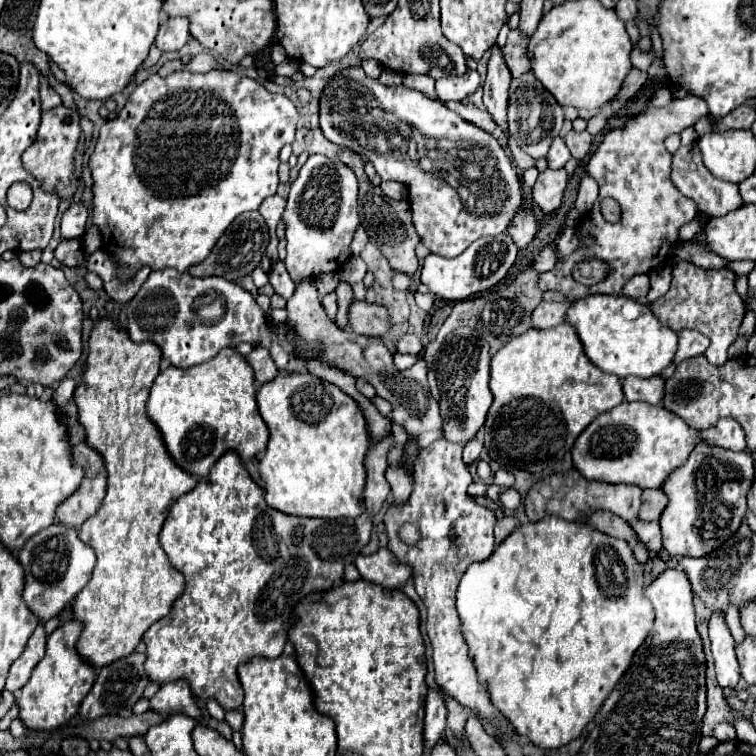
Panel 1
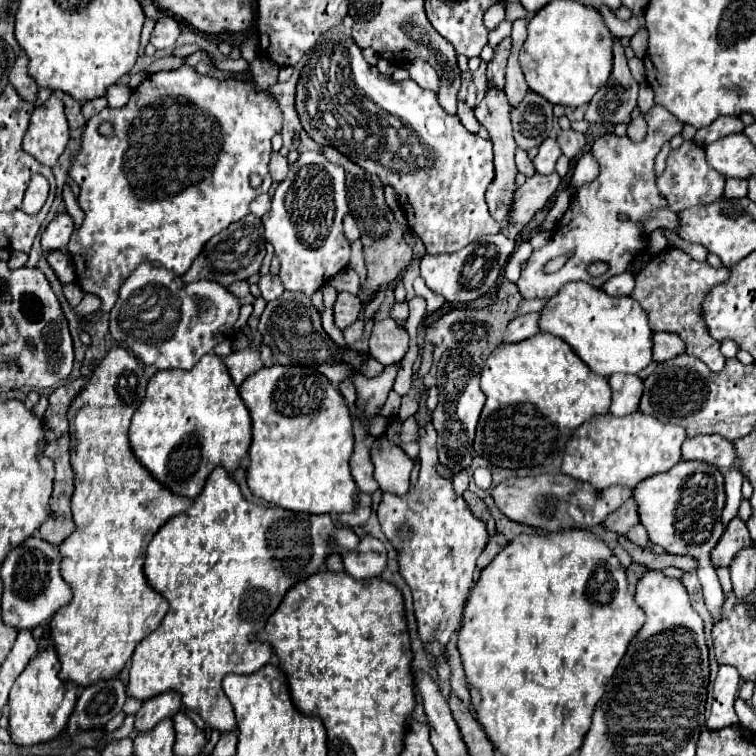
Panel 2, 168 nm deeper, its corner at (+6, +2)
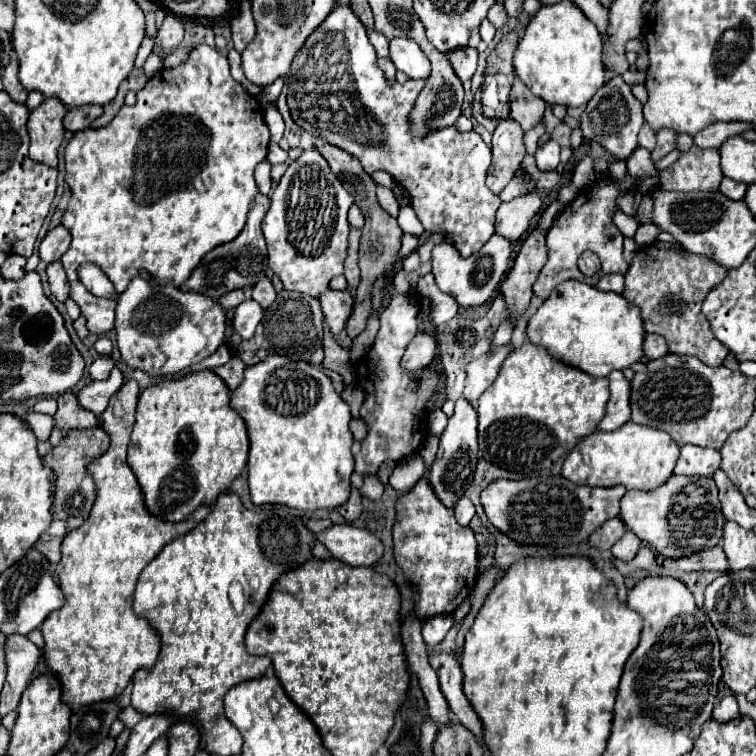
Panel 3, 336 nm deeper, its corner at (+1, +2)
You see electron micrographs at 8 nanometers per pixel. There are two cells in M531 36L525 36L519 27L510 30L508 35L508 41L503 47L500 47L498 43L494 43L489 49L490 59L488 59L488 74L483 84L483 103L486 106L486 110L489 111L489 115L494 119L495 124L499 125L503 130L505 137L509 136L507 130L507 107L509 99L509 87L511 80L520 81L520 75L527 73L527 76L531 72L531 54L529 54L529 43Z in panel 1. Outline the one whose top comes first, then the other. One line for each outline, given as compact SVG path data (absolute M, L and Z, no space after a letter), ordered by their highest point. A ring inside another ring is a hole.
M519 27L510 30L508 41L502 48L503 58L513 80L520 81L520 75L531 72L531 54L529 43L531 36L525 36Z
M494 43L489 49L490 59L488 59L488 74L483 84L483 103L495 124L501 127L504 136L507 137L510 135L507 130L507 107L513 77L507 69L502 48L498 43Z

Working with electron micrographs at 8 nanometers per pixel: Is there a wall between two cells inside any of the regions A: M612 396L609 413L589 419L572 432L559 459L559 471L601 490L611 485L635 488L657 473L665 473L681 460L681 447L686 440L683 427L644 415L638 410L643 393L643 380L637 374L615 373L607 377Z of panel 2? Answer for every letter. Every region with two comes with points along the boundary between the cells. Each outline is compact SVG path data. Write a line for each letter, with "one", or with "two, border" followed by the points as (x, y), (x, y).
A: two, border (638, 410), (623, 416), (616, 416), (609, 411)

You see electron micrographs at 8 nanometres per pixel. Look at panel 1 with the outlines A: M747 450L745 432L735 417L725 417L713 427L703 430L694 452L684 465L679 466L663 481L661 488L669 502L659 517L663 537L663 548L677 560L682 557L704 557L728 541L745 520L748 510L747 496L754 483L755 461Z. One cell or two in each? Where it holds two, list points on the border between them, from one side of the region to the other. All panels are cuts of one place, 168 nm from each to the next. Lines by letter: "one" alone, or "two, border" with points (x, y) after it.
A: two, border (699, 440), (703, 439), (708, 443), (728, 448), (732, 451), (746, 450)

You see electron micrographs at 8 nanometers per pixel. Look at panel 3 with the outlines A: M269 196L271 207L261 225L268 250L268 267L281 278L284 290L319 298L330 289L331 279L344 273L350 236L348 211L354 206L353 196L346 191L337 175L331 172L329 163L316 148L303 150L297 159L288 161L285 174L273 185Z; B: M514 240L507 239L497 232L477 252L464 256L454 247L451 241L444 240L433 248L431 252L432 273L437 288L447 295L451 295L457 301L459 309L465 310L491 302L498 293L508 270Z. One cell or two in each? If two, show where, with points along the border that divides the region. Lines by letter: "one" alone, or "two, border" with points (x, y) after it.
A: one
B: one

